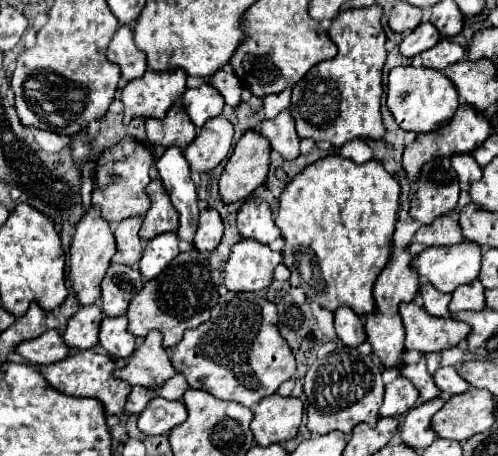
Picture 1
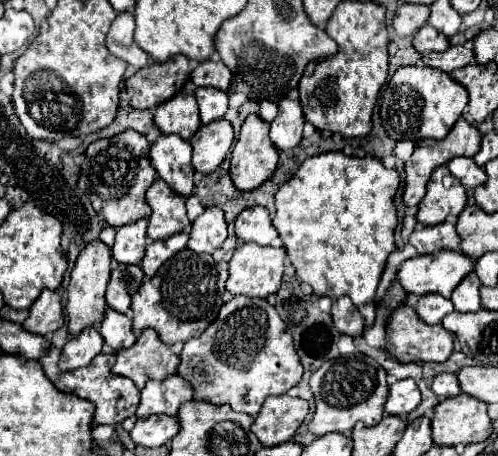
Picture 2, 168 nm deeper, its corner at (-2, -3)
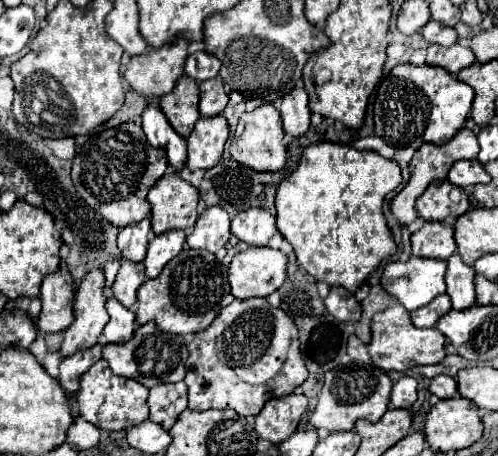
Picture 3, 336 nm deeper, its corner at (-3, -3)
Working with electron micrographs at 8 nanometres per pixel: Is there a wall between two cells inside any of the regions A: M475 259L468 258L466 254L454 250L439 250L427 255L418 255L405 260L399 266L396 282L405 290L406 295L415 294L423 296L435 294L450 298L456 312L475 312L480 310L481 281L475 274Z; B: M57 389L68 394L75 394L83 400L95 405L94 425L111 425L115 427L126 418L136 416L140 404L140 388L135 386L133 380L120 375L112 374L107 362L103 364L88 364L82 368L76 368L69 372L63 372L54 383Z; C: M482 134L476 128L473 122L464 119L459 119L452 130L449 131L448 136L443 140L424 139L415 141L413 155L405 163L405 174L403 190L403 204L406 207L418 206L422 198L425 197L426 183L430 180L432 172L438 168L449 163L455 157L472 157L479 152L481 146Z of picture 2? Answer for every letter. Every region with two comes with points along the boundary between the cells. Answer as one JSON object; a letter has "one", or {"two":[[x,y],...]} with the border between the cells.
{"A":{"two":[[473,271],[470,271],[456,285],[450,297]]},"B":"one","C":"one"}

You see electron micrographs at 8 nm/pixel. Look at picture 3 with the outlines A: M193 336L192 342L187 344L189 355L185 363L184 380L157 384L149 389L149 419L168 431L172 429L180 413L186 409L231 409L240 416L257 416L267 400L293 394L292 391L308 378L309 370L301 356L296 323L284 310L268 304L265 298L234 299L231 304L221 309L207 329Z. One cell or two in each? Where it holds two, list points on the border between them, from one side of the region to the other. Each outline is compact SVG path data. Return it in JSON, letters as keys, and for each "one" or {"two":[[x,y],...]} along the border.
{"A":{"two":[[183,381],[186,387],[187,408]]}}

